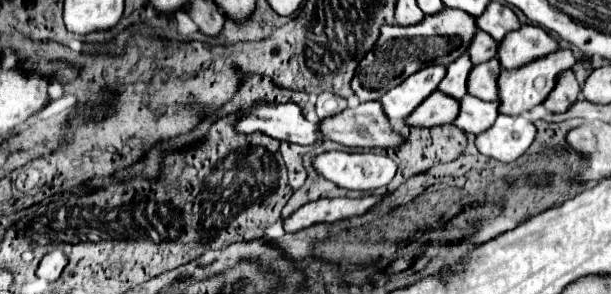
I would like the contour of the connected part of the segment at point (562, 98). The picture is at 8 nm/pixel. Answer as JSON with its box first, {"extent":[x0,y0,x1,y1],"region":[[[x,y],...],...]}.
{"extent":[542,70,580,114],"region":[[[566,70],[566,72],[560,72],[556,76],[556,86],[542,104],[544,104],[546,110],[550,110],[554,114],[560,114],[560,112],[566,112],[566,108],[570,104],[576,102],[578,94],[580,94],[580,84],[578,84],[574,72]]]}

